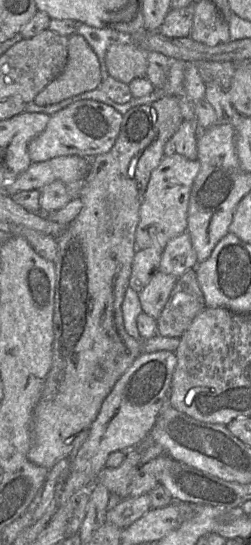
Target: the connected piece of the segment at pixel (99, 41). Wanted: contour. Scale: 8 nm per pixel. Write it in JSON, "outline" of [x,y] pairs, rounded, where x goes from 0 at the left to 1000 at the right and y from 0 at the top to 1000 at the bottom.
{"outline":[[[319,44],[307,51],[307,62],[331,66],[363,84],[398,116],[398,132],[406,149],[434,138],[418,119],[418,101],[430,88],[486,75],[514,75],[490,62],[422,51],[378,51],[339,44]]]}

